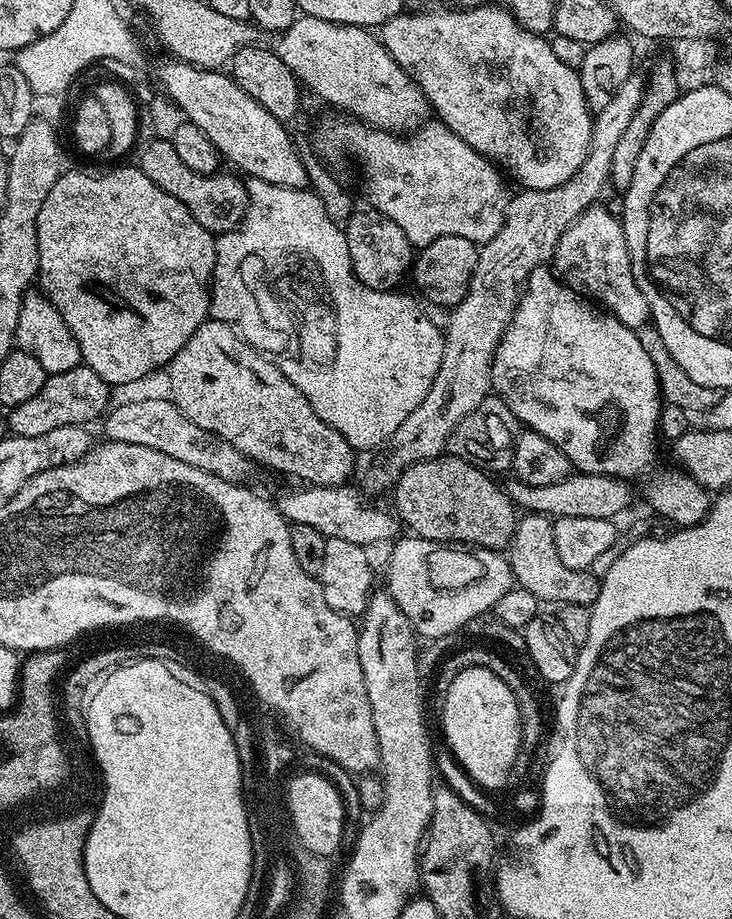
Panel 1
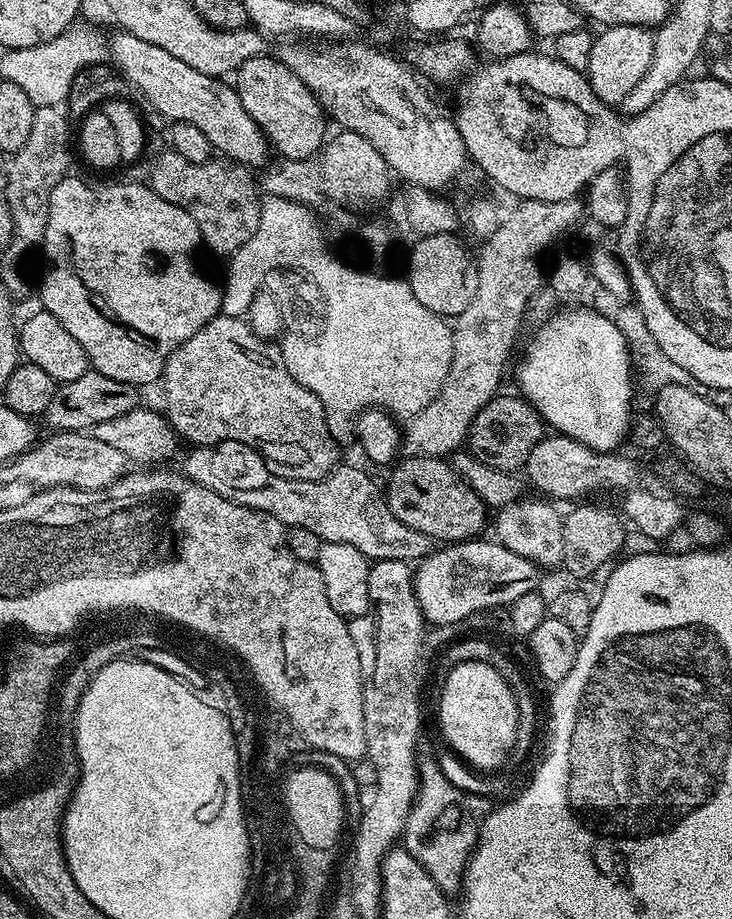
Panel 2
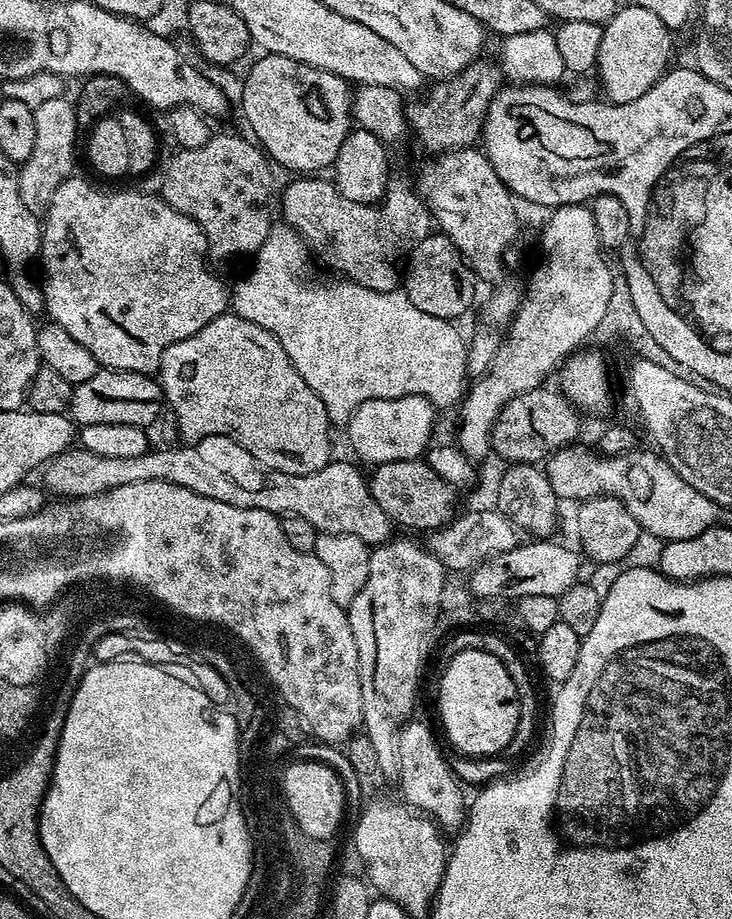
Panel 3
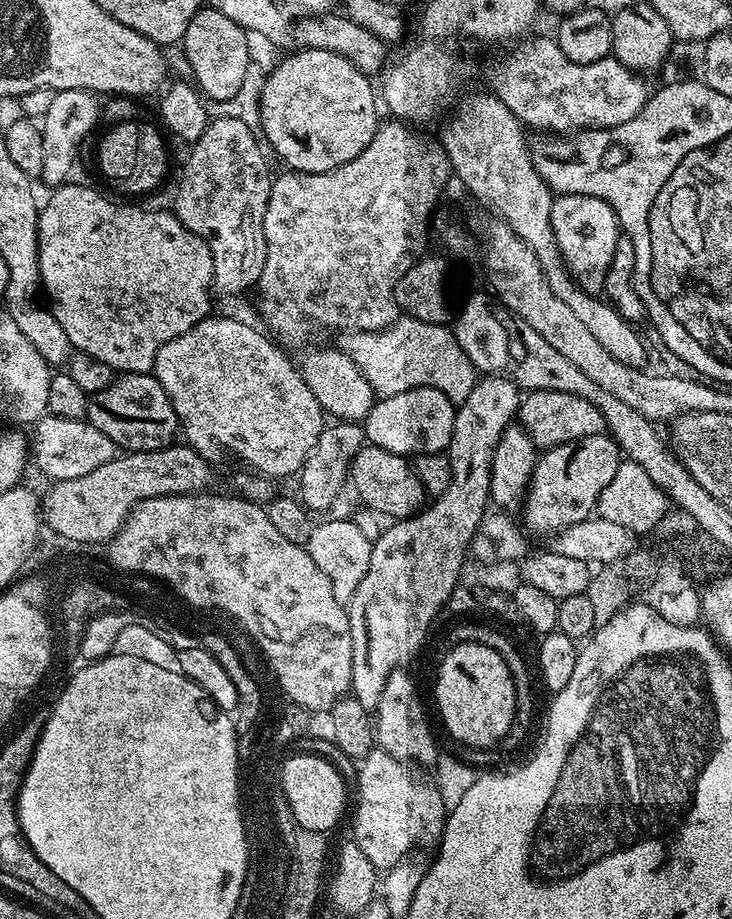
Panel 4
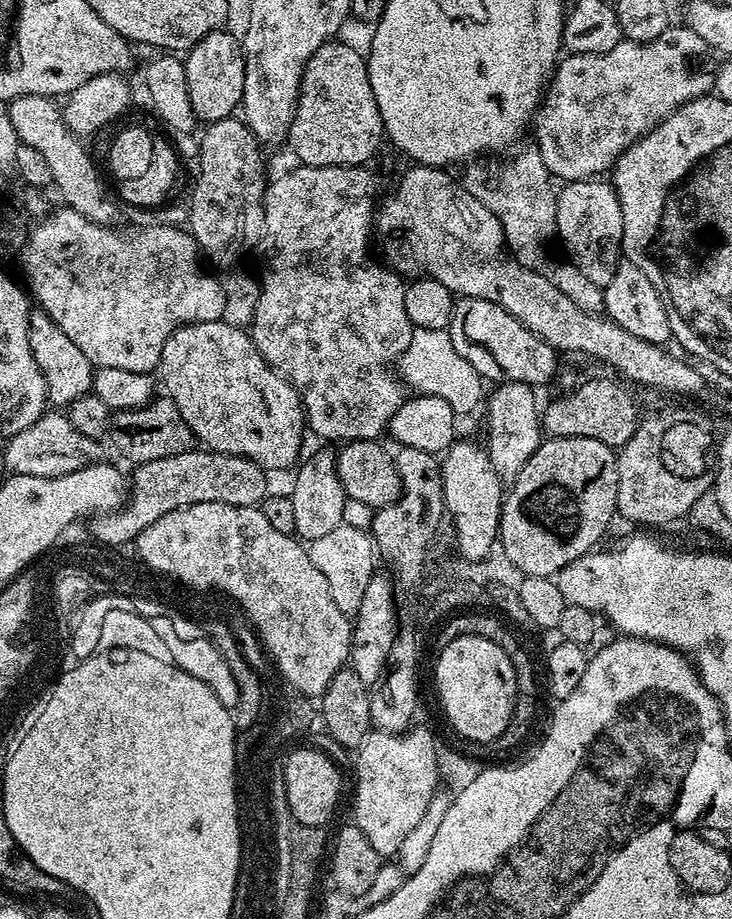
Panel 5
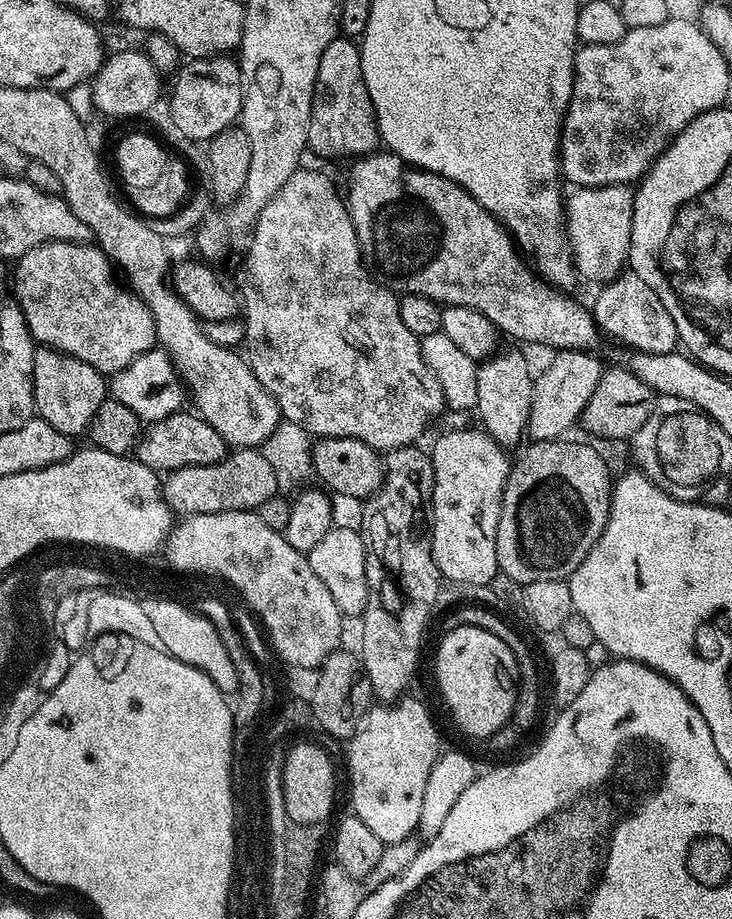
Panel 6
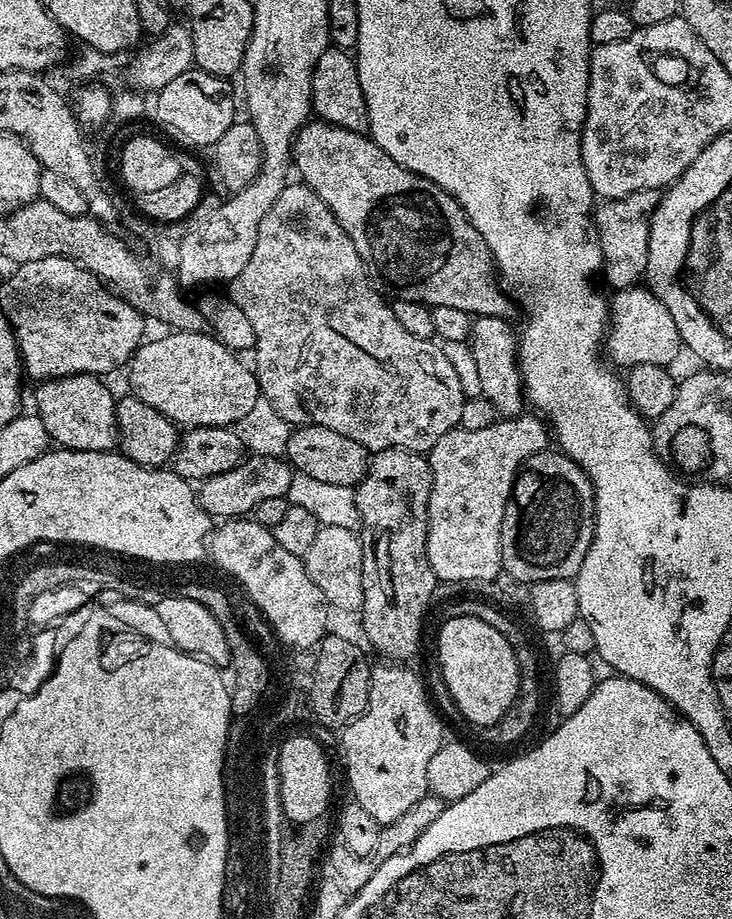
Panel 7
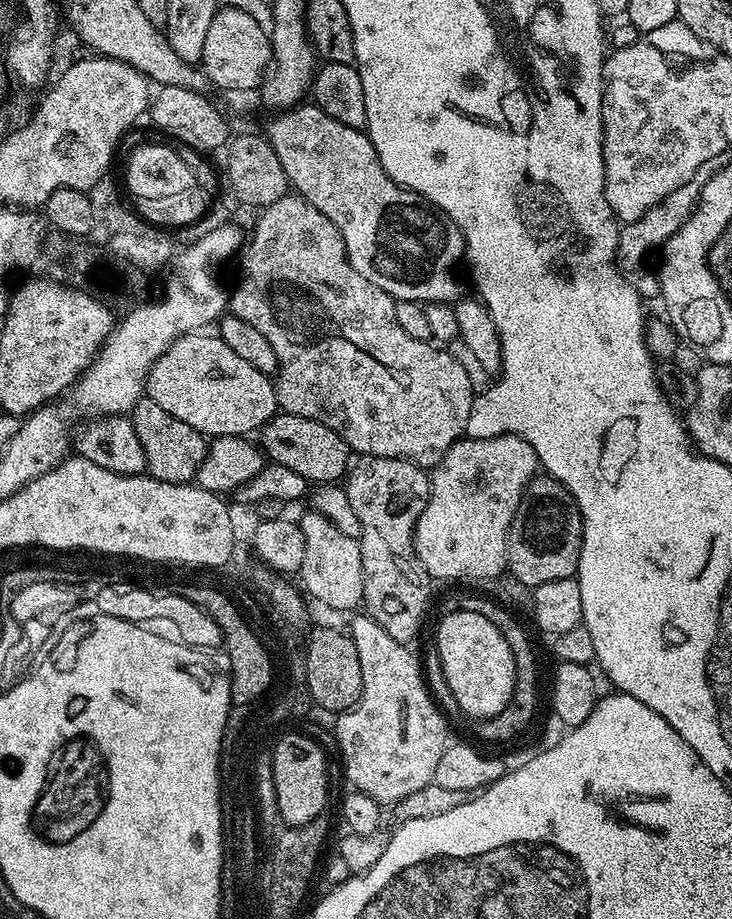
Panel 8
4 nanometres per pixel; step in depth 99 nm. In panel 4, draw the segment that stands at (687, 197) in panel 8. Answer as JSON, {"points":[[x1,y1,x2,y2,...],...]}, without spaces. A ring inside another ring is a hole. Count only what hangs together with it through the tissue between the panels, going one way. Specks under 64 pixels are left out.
{"points":[[590,194,557,195,553,199,552,209,550,210,550,226,554,232,560,257,564,259,564,264,569,272,572,273,574,279,590,293,603,293,604,279,608,273,610,262,614,258,614,250,616,249,618,238,622,235,614,209,602,198,591,196]]}

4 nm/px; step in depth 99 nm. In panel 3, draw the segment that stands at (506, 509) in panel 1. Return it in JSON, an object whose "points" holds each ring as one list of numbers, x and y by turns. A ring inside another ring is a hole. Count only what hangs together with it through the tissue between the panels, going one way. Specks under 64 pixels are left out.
{"points":[[423,459,392,461,377,464,367,477,368,490,374,496,374,502,392,520,393,525,404,528,417,528,427,533,429,530,445,527,451,519,450,508,457,493,451,484,447,484]]}

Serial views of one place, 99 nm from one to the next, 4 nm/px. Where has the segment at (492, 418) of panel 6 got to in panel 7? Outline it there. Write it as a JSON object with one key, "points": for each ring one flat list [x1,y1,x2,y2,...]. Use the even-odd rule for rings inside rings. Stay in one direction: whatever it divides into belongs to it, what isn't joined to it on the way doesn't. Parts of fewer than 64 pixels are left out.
{"points":[[480,316,473,319,468,344,477,363,477,375,481,383,483,399,491,402,492,408,503,419,523,413,526,397,519,366,519,341,515,330,503,316]]}

